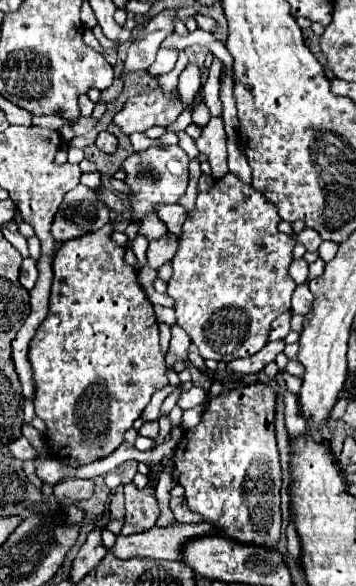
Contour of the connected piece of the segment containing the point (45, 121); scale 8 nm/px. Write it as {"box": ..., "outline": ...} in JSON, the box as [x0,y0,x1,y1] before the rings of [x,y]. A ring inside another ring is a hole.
{"box":[32,116,78,131],"outline":[[[34,116],[32,124],[58,131],[62,126],[74,126],[78,119],[68,122],[60,116]]]}

